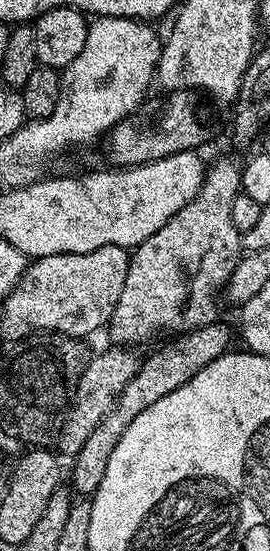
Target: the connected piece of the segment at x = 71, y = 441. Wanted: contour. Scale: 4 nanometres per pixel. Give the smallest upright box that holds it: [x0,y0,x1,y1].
[57,348,140,459]

